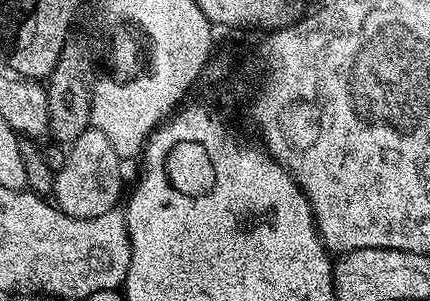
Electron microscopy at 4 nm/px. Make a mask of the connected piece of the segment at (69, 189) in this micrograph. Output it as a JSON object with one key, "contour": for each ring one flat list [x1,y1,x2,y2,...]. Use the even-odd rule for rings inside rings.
{"contour":[[88,127,70,146,68,165,55,173,56,181,52,187,54,203,60,211,70,218,98,218,98,214,106,214,121,203,120,187,124,184,124,176,120,173,122,161,114,150,110,138,102,134,102,130]]}

